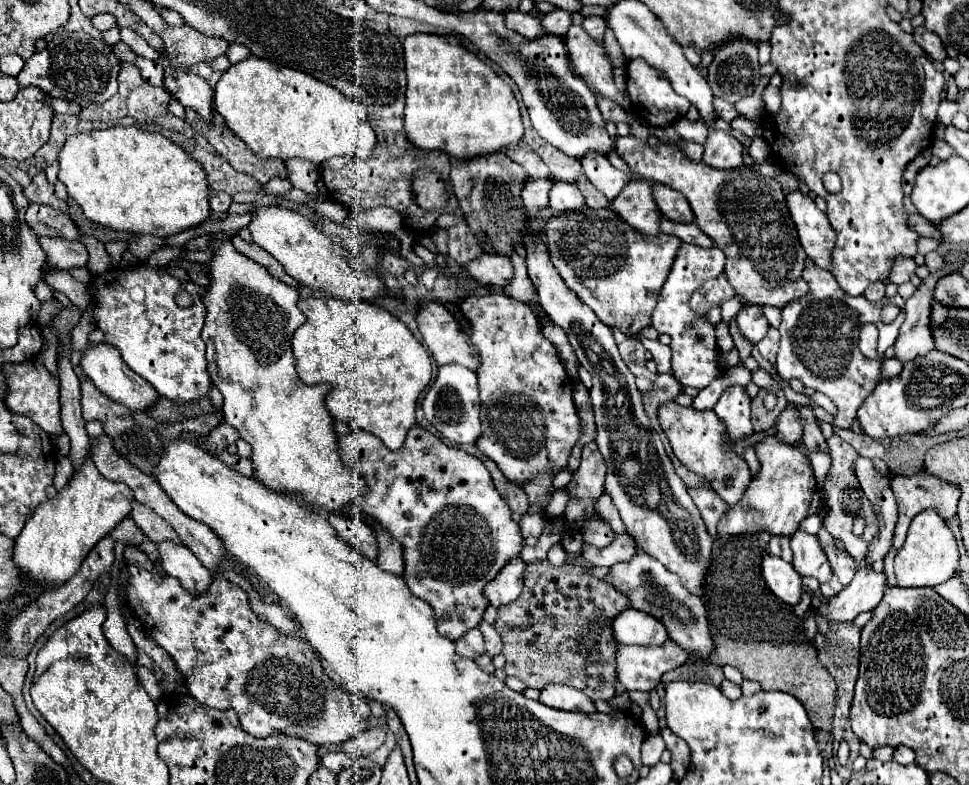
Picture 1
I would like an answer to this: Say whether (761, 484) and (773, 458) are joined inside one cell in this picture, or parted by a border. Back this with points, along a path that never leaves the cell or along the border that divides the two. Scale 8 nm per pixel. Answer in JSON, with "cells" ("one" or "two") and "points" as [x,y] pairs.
{"cells":"one","points":[[770,472]]}

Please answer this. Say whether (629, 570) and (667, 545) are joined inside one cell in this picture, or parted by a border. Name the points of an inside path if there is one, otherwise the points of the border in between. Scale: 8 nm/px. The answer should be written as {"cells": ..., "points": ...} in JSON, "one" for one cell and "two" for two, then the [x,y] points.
{"cells":"two","points":[[638,549],[655,557],[672,573],[675,573],[680,578],[680,581],[682,581],[682,585],[690,593],[701,596]]}

